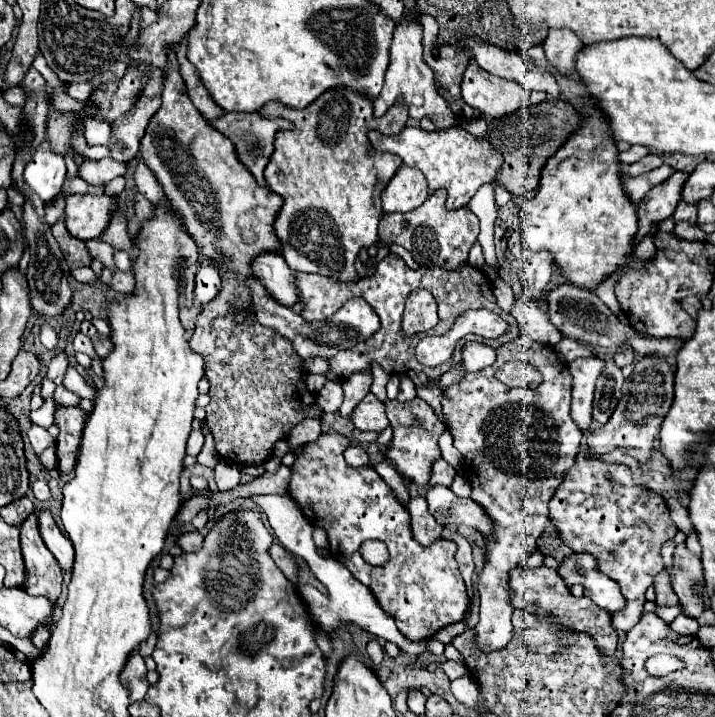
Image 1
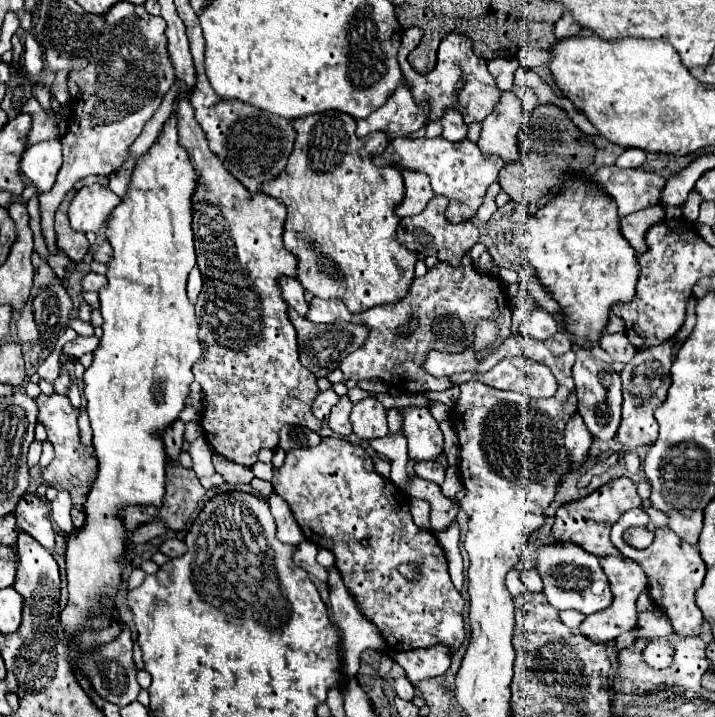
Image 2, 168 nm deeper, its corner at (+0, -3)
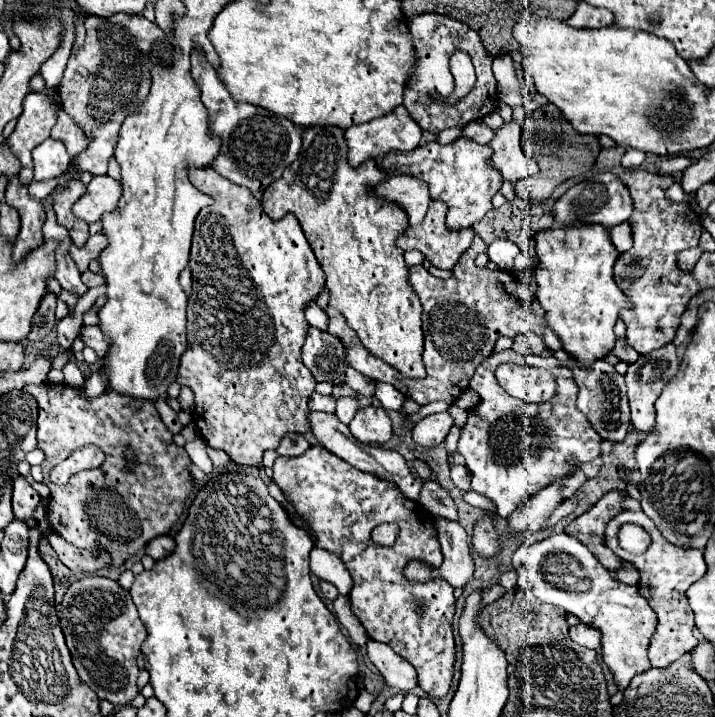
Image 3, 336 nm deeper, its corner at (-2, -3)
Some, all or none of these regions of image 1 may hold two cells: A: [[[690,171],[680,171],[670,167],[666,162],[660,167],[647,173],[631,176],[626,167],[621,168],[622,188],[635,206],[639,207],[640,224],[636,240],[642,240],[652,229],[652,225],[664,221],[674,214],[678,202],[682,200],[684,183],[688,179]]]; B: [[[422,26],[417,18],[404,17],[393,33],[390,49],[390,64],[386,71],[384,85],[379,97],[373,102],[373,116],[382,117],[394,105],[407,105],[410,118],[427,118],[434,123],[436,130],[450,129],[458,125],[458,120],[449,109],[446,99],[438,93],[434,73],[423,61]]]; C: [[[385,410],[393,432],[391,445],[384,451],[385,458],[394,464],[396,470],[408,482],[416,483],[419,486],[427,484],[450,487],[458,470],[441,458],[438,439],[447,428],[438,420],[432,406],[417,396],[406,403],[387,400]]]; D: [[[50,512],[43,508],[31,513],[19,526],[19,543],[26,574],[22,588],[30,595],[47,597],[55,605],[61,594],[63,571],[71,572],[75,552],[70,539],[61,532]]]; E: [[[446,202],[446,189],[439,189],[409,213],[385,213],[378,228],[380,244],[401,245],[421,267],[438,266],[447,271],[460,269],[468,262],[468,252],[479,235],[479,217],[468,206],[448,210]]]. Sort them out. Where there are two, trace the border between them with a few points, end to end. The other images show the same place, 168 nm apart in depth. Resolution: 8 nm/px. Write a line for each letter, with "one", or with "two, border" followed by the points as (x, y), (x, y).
A: two, border (675, 171), (656, 184), (641, 199), (639, 207)
B: one
C: two, border (440, 458), (437, 458), (431, 464), (427, 484)
D: two, border (35, 512), (34, 515), (41, 541), (63, 570)
E: one

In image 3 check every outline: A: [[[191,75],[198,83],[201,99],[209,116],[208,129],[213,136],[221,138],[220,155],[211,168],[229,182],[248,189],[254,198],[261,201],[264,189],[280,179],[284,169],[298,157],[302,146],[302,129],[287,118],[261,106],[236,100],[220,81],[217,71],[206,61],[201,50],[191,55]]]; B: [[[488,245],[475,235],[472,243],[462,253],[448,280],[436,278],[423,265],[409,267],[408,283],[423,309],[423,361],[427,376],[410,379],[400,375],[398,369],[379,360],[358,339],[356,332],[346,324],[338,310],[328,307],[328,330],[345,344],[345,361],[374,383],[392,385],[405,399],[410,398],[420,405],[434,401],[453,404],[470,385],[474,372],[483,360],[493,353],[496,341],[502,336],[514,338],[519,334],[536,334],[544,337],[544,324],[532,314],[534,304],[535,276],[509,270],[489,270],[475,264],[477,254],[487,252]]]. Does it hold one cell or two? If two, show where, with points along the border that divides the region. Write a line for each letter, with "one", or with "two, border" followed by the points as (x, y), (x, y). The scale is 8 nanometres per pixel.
A: one
B: one

